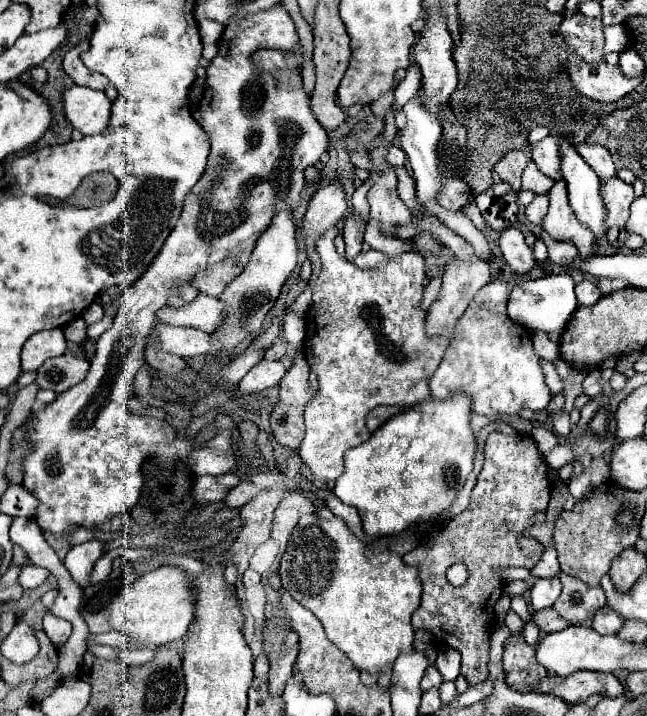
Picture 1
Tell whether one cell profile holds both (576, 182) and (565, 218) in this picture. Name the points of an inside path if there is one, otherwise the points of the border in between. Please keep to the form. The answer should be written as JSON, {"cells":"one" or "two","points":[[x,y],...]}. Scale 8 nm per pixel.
{"cells":"two","points":[[564,180],[568,190],[569,204],[575,216],[581,224],[584,224],[593,233],[596,240]]}

